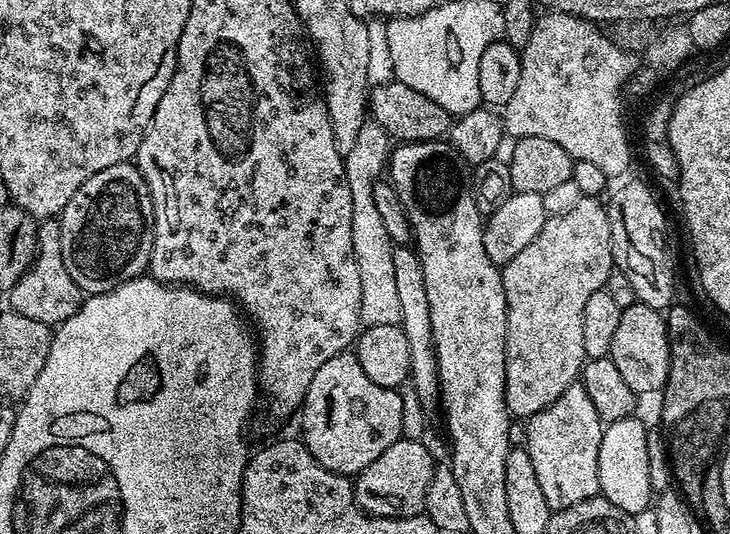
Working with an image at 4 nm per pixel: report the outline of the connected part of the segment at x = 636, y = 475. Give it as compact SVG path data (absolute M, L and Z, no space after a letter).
M635 415L622 418L607 425L602 434L602 446L598 446L598 482L599 495L605 496L618 510L635 517L640 512L649 511L654 500L650 486L650 462L648 461L648 433Z

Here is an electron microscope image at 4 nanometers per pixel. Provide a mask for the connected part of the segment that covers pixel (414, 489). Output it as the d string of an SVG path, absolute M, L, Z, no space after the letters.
M396 440L394 446L386 446L386 450L355 477L356 504L370 516L421 515L426 506L426 490L430 490L430 478L434 478L437 467L431 450L422 441Z

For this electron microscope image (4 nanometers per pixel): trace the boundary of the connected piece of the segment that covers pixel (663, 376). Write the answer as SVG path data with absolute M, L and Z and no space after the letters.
M642 303L631 304L621 311L618 331L614 333L614 346L610 358L618 366L626 386L638 394L659 393L668 380L670 370L670 346L668 345L668 322L659 308L651 308Z

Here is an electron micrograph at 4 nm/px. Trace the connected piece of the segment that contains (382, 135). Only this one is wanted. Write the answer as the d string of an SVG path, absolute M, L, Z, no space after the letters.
M374 119L364 121L350 154L344 157L344 169L352 199L352 237L354 258L358 262L358 278L362 278L362 310L360 323L364 326L400 324L401 303L398 300L397 280L394 278L394 245L378 214L372 197L376 181L385 171L394 140Z

